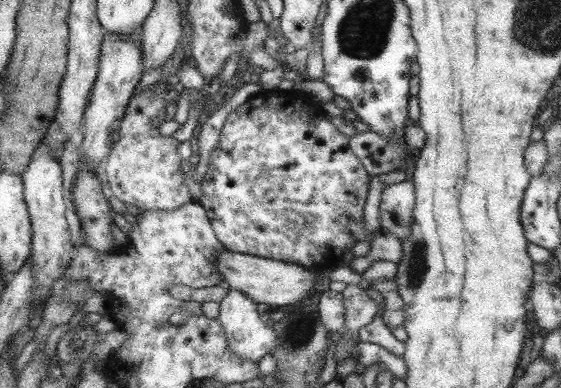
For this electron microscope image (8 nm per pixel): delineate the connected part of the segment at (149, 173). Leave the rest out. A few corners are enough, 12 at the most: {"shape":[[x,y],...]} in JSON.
{"shape":[[166,85],[129,99],[105,161],[139,212],[193,201],[179,141],[159,133]]}

